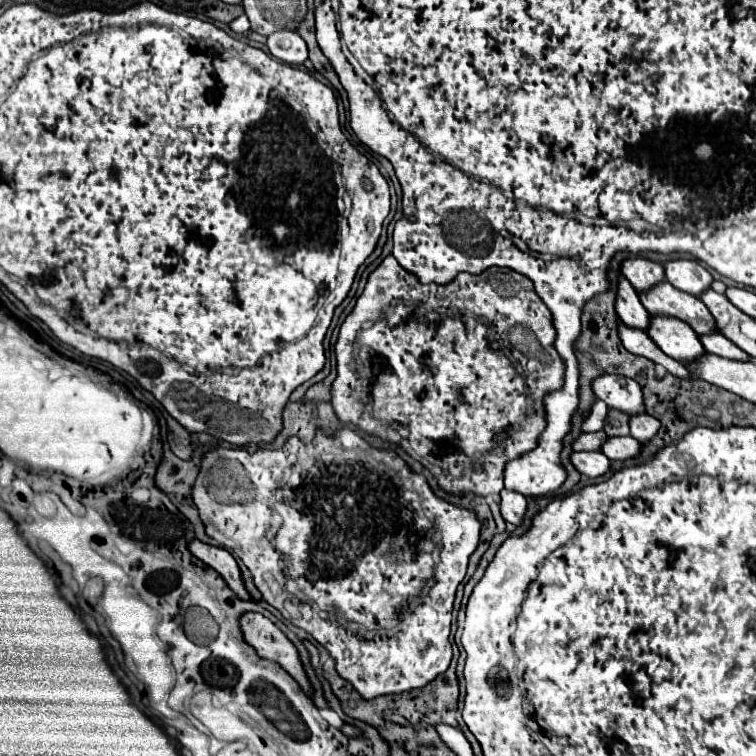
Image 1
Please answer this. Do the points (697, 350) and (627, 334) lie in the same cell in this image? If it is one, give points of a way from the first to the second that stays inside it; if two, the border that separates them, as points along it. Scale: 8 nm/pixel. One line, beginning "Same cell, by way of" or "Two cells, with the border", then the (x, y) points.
Two cells, with the border (647, 332), (663, 353), (672, 357), (675, 361), (679, 361), (679, 363), (686, 364)

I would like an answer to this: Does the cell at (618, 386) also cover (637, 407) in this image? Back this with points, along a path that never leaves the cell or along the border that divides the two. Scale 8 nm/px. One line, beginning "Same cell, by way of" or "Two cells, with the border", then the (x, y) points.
Same cell, by way of (621, 400)

